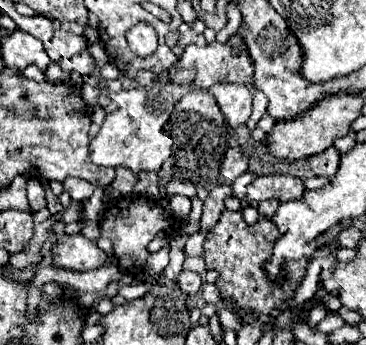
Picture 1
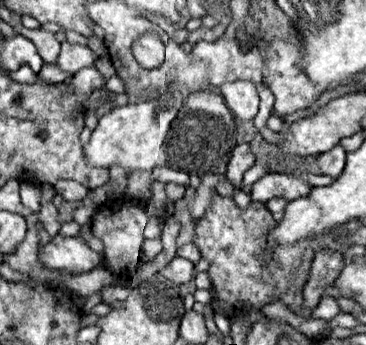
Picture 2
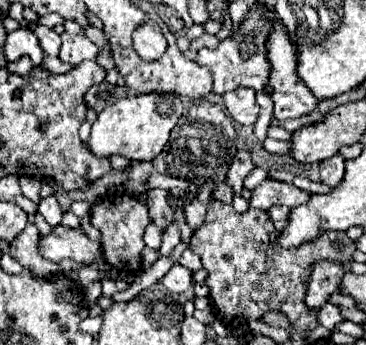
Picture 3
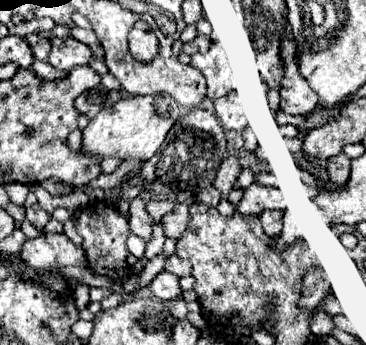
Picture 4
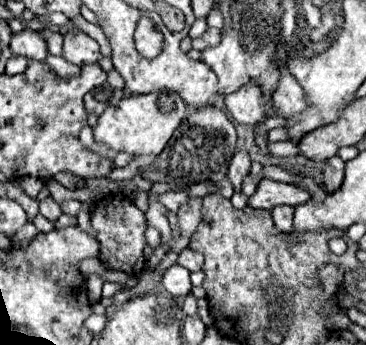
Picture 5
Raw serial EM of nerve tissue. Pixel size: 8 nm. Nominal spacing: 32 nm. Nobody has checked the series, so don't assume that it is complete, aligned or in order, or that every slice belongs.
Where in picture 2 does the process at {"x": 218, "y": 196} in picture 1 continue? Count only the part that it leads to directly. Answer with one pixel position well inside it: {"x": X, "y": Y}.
{"x": 199, "y": 204}

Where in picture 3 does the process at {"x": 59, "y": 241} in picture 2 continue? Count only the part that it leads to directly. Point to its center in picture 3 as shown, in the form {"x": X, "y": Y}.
{"x": 64, "y": 243}

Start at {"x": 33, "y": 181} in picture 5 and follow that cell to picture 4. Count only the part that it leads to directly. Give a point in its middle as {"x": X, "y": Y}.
{"x": 18, "y": 192}

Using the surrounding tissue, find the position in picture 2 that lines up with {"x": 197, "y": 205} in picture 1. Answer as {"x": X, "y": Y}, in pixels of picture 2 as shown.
{"x": 190, "y": 192}

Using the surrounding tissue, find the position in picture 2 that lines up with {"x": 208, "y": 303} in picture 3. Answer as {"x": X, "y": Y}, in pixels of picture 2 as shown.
{"x": 208, "y": 295}

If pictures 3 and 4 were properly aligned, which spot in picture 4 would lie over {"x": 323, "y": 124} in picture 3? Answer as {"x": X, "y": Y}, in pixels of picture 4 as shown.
{"x": 327, "y": 122}

